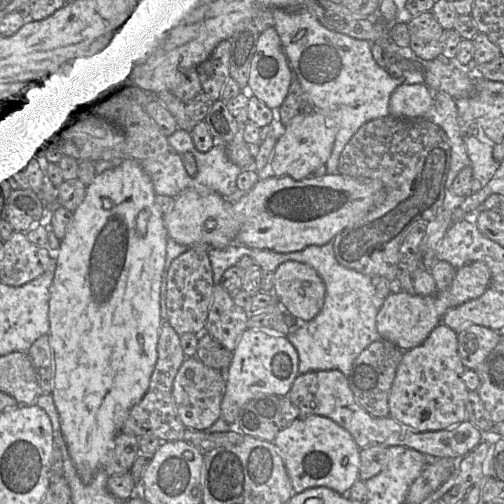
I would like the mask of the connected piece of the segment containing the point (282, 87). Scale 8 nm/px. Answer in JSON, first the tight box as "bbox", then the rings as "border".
{"bbox":[248,27,292,109],"border":[[[274,27],[259,34],[250,70],[248,89],[270,109],[279,108],[289,93],[292,69]]]}

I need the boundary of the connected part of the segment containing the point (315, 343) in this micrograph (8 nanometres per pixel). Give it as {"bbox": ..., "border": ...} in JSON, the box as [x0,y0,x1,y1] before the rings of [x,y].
{"bbox":[208,241,383,377],"border":[[[332,241],[324,245],[310,245],[290,253],[250,248],[239,243],[224,248],[208,248],[209,261],[213,271],[214,285],[222,283],[223,273],[236,266],[243,256],[251,257],[262,270],[272,271],[285,261],[297,261],[312,267],[322,279],[325,296],[322,308],[310,321],[286,335],[298,353],[298,372],[303,374],[314,370],[338,369],[348,377],[354,360],[372,342],[379,339],[376,316],[383,304],[371,278],[340,265],[334,257]]]}

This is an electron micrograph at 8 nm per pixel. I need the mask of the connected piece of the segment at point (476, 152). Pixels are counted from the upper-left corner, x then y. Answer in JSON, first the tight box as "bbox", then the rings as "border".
{"bbox":[463,136,499,187],"border":[[[463,136],[463,141],[470,159],[473,178],[484,187],[494,176],[499,164],[493,158],[493,147],[480,142],[474,136]]]}

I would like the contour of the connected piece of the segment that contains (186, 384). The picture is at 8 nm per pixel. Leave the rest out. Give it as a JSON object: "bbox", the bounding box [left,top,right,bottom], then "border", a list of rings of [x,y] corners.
{"bbox":[173,357,226,431],"border":[[[186,357],[173,382],[173,399],[177,414],[187,429],[206,431],[221,418],[221,402],[226,387],[226,371],[203,364],[196,357]]]}

